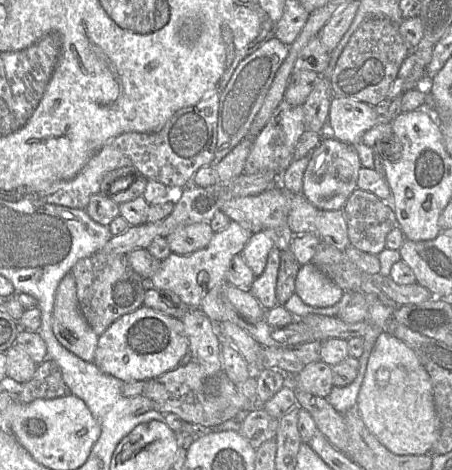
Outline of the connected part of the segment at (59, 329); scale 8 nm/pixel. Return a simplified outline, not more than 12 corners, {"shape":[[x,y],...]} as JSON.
{"shape":[[73,274],[52,312],[58,342],[93,362],[99,336],[82,315]]}

